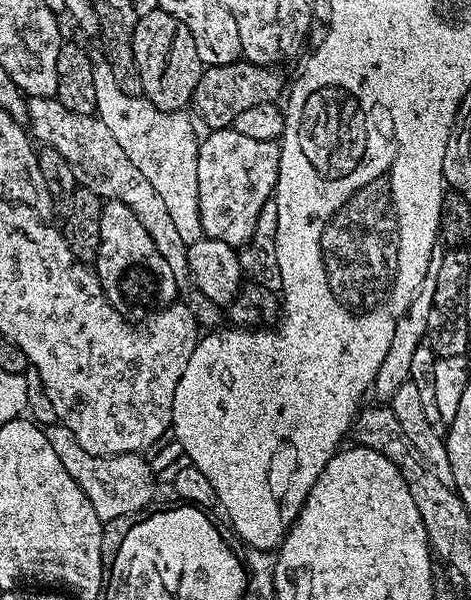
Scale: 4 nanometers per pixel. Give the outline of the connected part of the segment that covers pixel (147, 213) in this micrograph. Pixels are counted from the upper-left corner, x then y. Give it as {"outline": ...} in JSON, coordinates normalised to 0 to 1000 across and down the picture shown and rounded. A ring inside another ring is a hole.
{"outline":[[[62,162],[57,215],[89,243],[115,247],[134,258],[170,313],[197,320],[223,335],[261,338],[261,345],[278,350],[287,365],[304,372],[304,385],[321,392],[321,405],[338,412],[338,425],[355,432],[355,440],[372,458],[382,500],[406,518],[420,543],[435,552],[459,550],[471,540],[467,535],[473,535],[471,510],[448,505],[439,492],[412,478],[410,467],[401,463],[395,405],[380,398],[380,385],[374,383],[346,332],[338,332],[338,318],[329,318],[329,312],[321,312],[321,305],[312,305],[312,298],[295,292],[287,272],[270,265],[270,252],[261,252],[261,245],[253,245],[253,237],[244,233],[244,225],[236,225],[227,205],[219,205],[204,192],[159,192],[159,185],[142,185],[142,178],[134,178],[134,172],[125,172],[119,162]]]}

